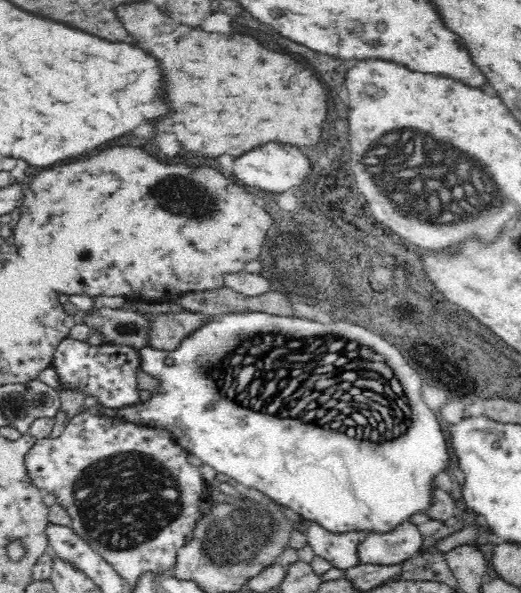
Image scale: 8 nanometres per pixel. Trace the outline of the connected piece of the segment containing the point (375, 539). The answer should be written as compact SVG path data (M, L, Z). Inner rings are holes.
M408 519L389 530L370 530L356 549L359 563L393 564L409 559L422 546L422 536Z

